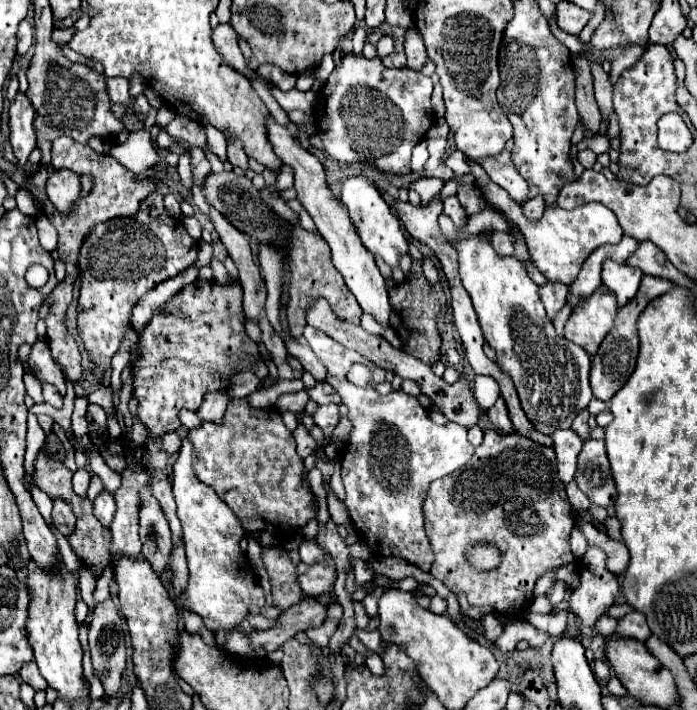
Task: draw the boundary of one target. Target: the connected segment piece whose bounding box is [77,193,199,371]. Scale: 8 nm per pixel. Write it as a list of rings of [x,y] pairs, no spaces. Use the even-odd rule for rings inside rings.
[[[151,193],[143,203],[137,215],[133,217],[117,217],[109,219],[107,223],[101,223],[91,229],[87,235],[81,257],[79,257],[79,271],[81,271],[81,295],[79,295],[79,307],[77,307],[77,331],[79,337],[93,359],[93,363],[101,371],[109,371],[111,357],[117,353],[123,333],[127,331],[127,325],[131,321],[131,309],[135,301],[149,289],[157,287],[161,281],[179,275],[185,267],[193,265],[197,259],[197,241],[191,239],[191,235],[185,231],[183,223],[179,219],[171,219],[163,211],[161,195]],[[151,207],[157,209],[159,217],[151,217]]]

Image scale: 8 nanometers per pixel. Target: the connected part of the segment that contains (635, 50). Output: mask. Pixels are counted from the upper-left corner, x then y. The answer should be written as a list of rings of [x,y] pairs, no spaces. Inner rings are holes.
[[[627,46],[625,52],[612,62],[611,81],[615,83],[617,77],[628,68],[631,68],[643,55],[646,46]]]

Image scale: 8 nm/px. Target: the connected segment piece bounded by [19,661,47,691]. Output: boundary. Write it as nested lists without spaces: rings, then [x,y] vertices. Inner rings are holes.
[[[35,661],[27,663],[27,665],[19,671],[19,675],[21,675],[21,681],[27,683],[27,685],[31,685],[35,691],[45,691],[45,689],[47,689],[47,681],[41,677]]]

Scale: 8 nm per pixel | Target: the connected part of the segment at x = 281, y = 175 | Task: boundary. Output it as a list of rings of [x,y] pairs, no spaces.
[[[282,165],[277,173],[276,187],[279,191],[284,191],[294,186],[293,170],[288,165]]]

